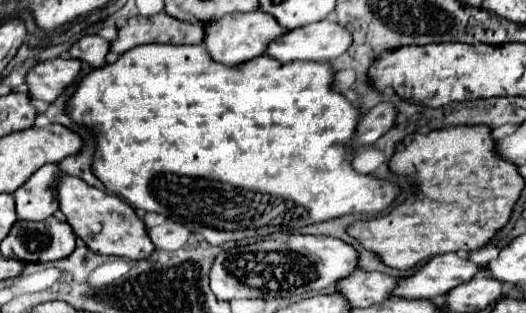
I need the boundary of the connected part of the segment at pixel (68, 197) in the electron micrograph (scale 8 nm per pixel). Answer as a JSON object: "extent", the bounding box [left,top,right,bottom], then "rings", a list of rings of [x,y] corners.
{"extent":[57,173,155,259],"rings":[[[61,173],[57,183],[59,211],[65,215],[65,221],[71,225],[73,233],[83,239],[93,253],[125,259],[145,259],[151,255],[155,245],[151,243],[143,221],[137,217],[135,209],[129,203],[101,189],[89,187],[79,177],[71,177],[67,173]]]}

